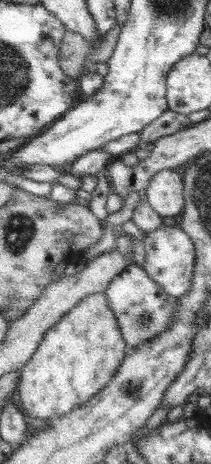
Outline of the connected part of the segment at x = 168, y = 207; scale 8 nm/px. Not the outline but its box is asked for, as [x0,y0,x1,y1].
[143,170,184,217]

